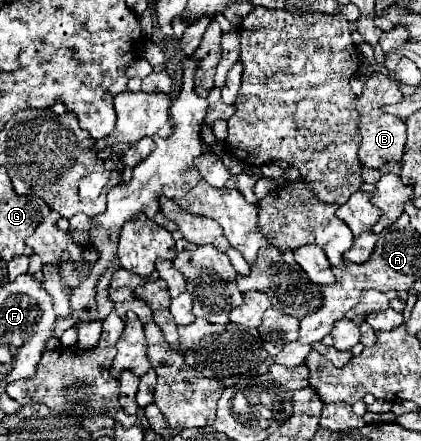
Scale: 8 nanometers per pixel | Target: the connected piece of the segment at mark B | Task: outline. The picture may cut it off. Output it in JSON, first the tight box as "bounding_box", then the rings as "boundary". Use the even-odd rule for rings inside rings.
{"bounding_box":[355,72,405,168],"boundary":[[[381,72],[369,76],[365,80],[365,88],[361,96],[357,96],[355,106],[359,112],[359,130],[361,130],[361,146],[359,146],[359,160],[367,168],[381,168],[391,160],[403,160],[405,154],[405,122],[393,118],[391,114],[383,114],[383,104],[395,104],[403,98],[401,90]]]}

